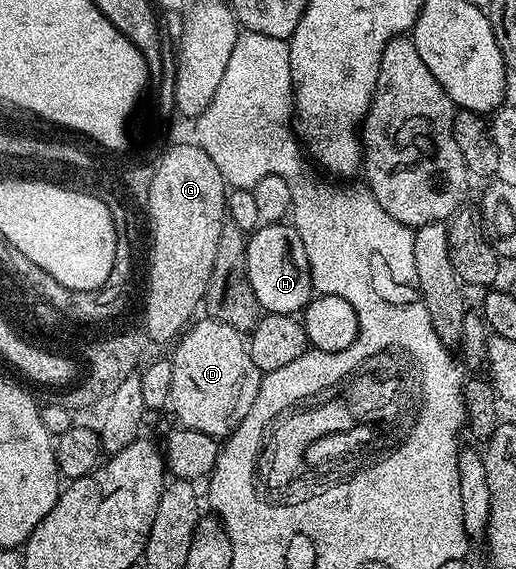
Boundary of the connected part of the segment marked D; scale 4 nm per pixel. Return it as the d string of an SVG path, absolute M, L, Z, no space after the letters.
M199 318L178 337L174 348L175 353L170 353L169 356L172 364L169 408L175 411L175 416L179 419L176 421L184 428L201 430L201 434L209 434L216 438L230 436L237 430L237 426L241 426L245 414L249 414L249 406L257 402L257 394L261 390L264 378L264 373L260 372L257 366L253 366L253 358L247 349L244 333L220 320Z

